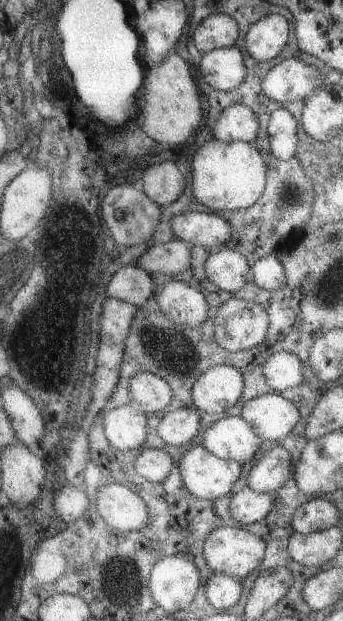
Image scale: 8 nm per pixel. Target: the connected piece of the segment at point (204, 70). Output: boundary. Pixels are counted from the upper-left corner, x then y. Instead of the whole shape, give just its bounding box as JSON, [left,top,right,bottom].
[197,45,247,93]

